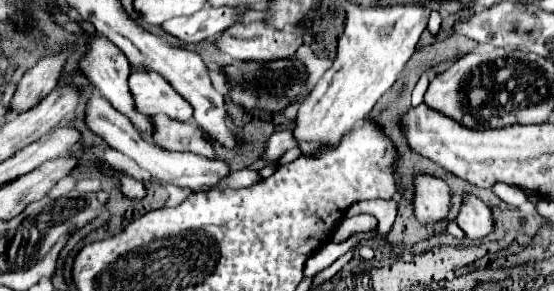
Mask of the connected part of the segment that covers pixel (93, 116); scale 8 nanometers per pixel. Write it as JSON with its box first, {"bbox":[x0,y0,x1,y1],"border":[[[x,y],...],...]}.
{"bbox":[85,92,229,190],"border":[[[95,92],[87,104],[87,116],[85,116],[85,124],[99,134],[111,148],[119,150],[121,154],[133,158],[143,170],[147,170],[151,174],[151,178],[155,180],[163,180],[169,182],[173,186],[179,188],[191,188],[191,190],[199,190],[203,186],[217,186],[225,176],[229,176],[229,166],[227,162],[221,160],[211,160],[199,154],[189,154],[189,152],[171,152],[165,148],[159,148],[153,142],[143,140],[143,136],[139,134],[139,130],[129,122],[127,116],[123,116],[121,112],[113,110],[113,106],[99,94]]]}

